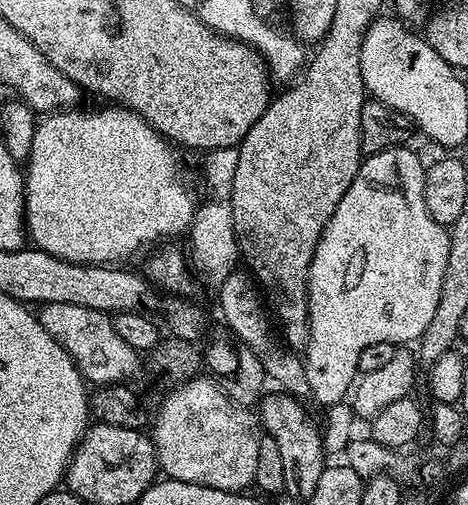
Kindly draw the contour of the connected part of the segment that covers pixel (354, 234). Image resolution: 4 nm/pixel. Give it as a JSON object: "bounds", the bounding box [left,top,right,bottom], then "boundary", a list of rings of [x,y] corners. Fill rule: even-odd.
{"bounds":[302,145,450,405],"boundary":[[[408,145],[388,147],[385,151],[379,151],[367,156],[360,164],[360,171],[354,177],[350,189],[346,189],[346,197],[338,201],[338,209],[330,217],[318,245],[314,249],[314,257],[310,261],[308,270],[308,345],[303,348],[302,360],[306,373],[306,382],[309,386],[309,396],[316,398],[321,405],[342,403],[349,398],[357,378],[358,357],[362,349],[370,345],[378,345],[378,341],[386,341],[397,345],[408,345],[408,342],[419,340],[420,335],[430,325],[434,317],[434,309],[438,309],[438,297],[442,293],[442,277],[446,277],[446,257],[450,253],[448,244],[449,228],[443,227],[430,212],[426,210],[424,197],[424,172],[425,164],[420,164],[420,159],[408,148]]]}

